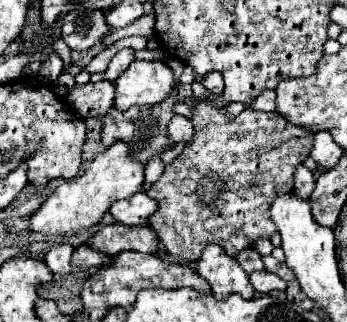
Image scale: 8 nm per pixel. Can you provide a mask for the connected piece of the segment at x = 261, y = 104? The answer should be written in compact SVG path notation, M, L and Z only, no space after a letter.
M266 90L262 92L254 104L250 106L252 110L264 110L264 112L274 112L276 110L276 92L274 90Z

